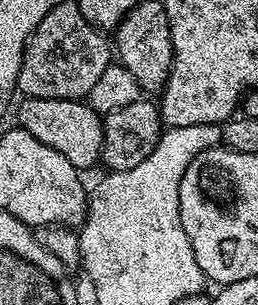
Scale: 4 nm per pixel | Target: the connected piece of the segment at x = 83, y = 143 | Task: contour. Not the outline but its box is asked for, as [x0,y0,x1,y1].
[17,98,103,173]

